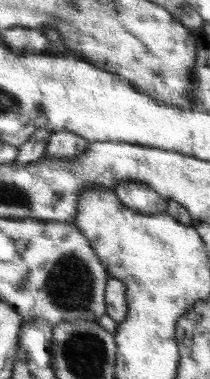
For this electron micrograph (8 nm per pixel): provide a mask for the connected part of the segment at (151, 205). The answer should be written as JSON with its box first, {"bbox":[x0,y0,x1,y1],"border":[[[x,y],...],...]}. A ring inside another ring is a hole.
{"bbox":[113,179,169,213],"border":[[[124,179],[113,191],[120,197],[121,203],[137,212],[165,213],[168,210],[169,200],[139,179]]]}

